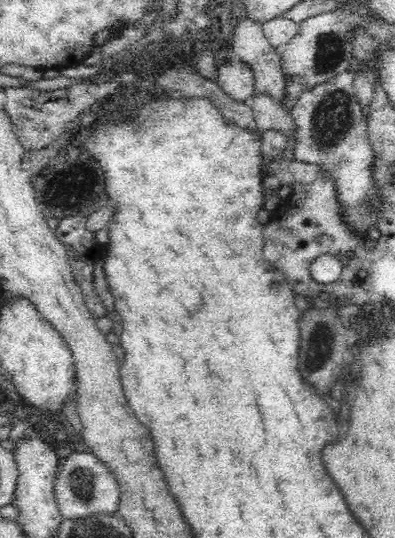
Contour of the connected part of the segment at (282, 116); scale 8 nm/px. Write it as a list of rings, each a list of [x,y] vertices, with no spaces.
[[[265,94],[255,95],[251,98],[253,113],[259,130],[282,131],[287,137],[291,136],[294,130],[294,121],[290,114],[285,114],[279,101]]]

